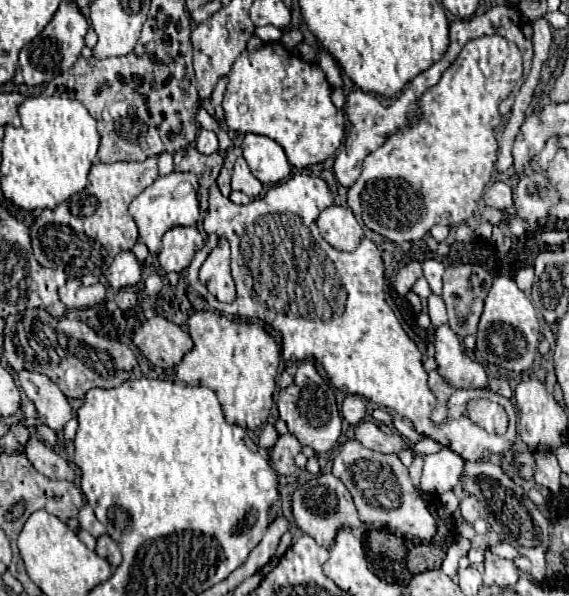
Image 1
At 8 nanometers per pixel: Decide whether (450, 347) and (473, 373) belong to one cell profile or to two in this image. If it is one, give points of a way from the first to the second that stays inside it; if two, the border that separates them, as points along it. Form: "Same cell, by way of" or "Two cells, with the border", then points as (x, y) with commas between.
Same cell, by way of (457, 364)

